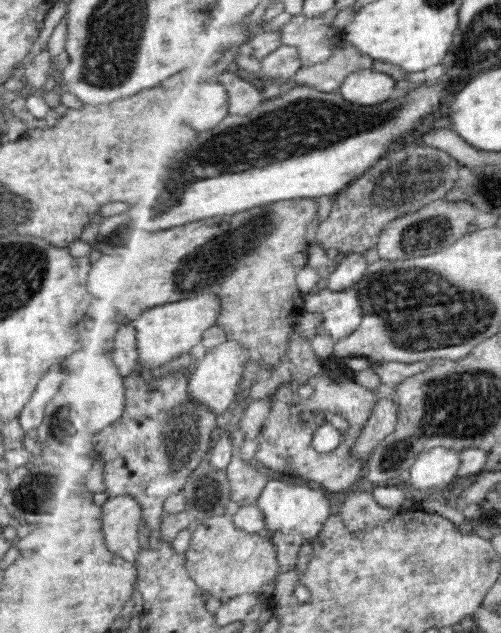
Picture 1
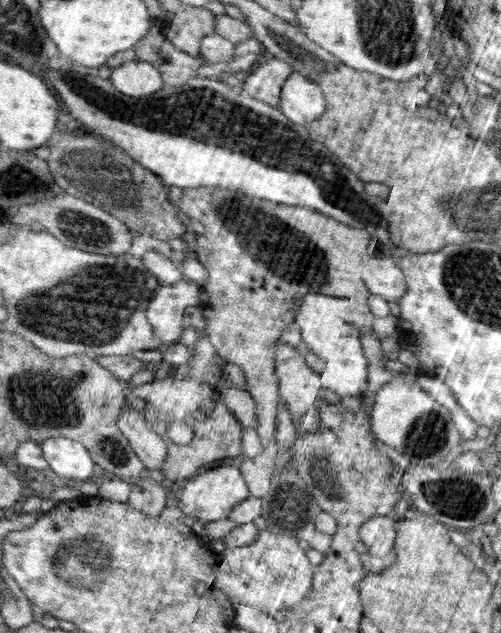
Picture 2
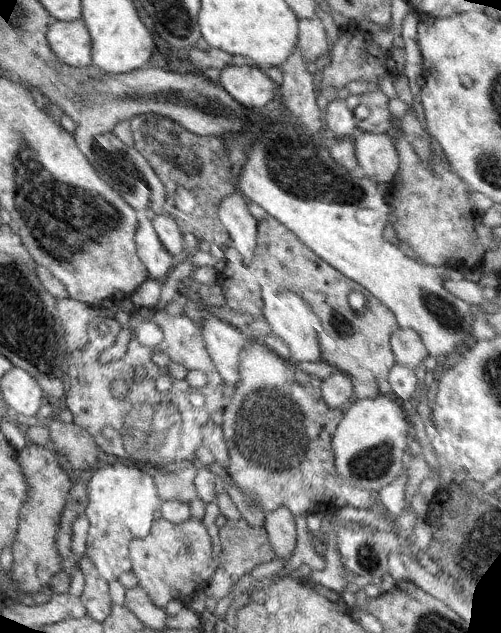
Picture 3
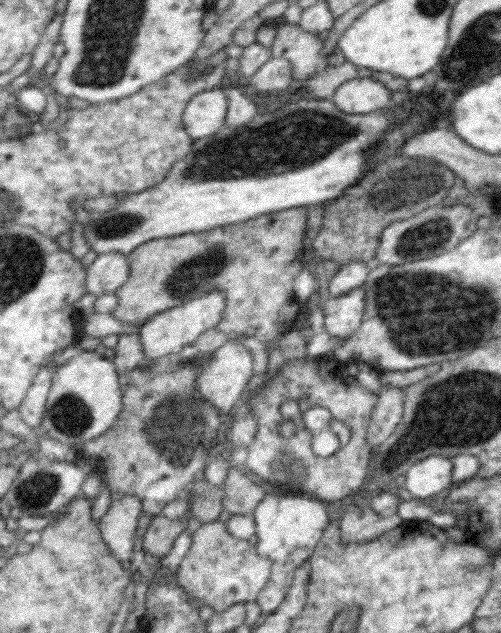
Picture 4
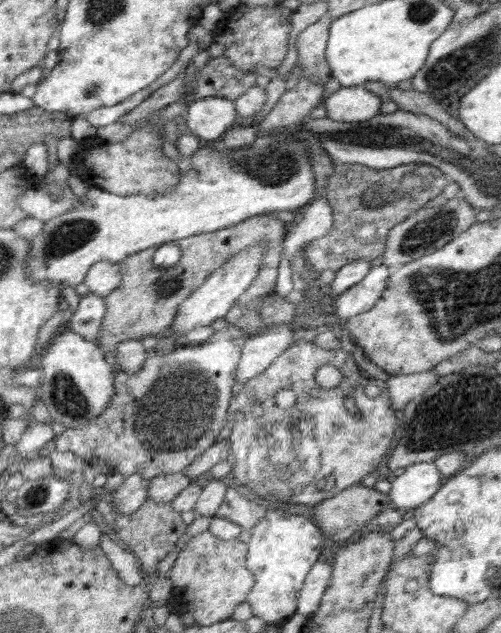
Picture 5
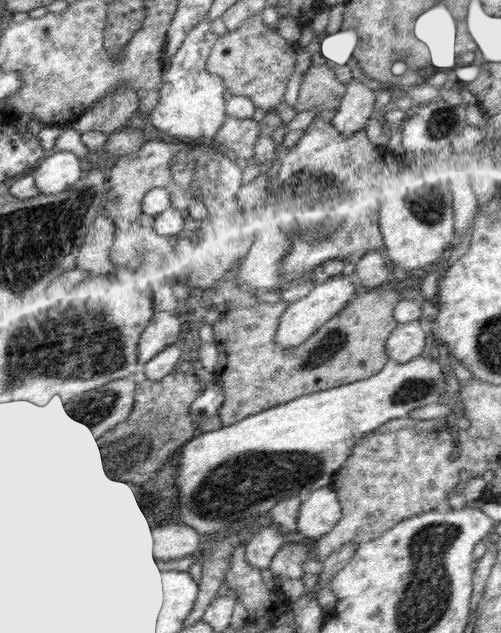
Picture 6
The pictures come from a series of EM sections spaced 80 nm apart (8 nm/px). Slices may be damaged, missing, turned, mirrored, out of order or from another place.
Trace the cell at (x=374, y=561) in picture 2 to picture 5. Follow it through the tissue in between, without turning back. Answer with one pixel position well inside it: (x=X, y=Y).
(x=130, y=497)

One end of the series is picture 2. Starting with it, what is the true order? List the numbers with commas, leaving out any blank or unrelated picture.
2, 1, 4, 6, 3, 5

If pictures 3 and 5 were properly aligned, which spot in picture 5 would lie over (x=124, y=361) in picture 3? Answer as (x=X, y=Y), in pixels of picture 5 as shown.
(x=338, y=411)

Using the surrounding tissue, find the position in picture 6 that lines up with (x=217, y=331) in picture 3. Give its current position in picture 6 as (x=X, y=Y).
(x=239, y=286)

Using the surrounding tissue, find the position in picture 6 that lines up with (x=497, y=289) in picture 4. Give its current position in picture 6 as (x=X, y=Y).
(x=13, y=366)

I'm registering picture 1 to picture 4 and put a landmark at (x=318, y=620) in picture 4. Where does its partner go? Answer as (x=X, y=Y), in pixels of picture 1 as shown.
(x=320, y=614)

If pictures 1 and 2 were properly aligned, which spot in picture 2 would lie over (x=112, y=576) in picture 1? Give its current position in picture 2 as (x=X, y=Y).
(x=385, y=593)

